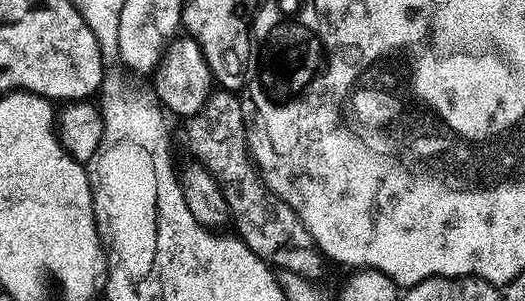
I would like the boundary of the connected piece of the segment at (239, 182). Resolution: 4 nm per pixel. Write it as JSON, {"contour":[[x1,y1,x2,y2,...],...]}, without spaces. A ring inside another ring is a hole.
{"contour":[[213,92,206,108,185,122,186,145,190,148,190,155,216,179,230,208,233,232,257,257,271,259,282,249,282,258,277,265,279,270,298,273,307,279,317,278,323,258,310,254,310,249,315,248,310,232,302,226,292,207,281,201,262,180,246,143,247,120,242,113,241,96,237,92]]}

